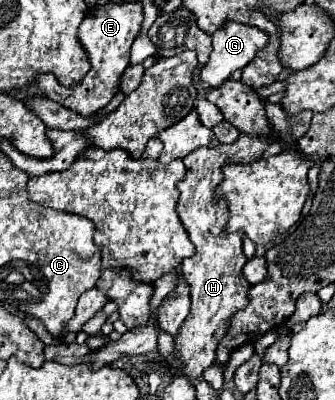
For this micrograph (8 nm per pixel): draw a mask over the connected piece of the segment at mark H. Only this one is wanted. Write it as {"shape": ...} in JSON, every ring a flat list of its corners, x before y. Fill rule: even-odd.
{"shape":[[199,147,191,151,183,161,189,173,181,181,177,213,197,253,189,259,183,259,181,265,181,273,191,287,193,305,183,327,179,329,179,335,175,335,175,345,183,363,183,373,193,383,209,365,213,365,217,345,223,339,231,317,249,305,251,285,243,277,243,267,247,263,242,249,243,233,225,231,229,219,227,201,215,199,215,193,221,183,221,167,227,161,223,147]]}

